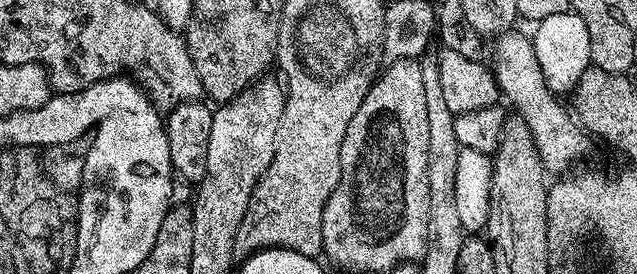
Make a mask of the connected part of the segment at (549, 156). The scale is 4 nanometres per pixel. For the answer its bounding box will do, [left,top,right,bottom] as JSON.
[494,30,591,175]

